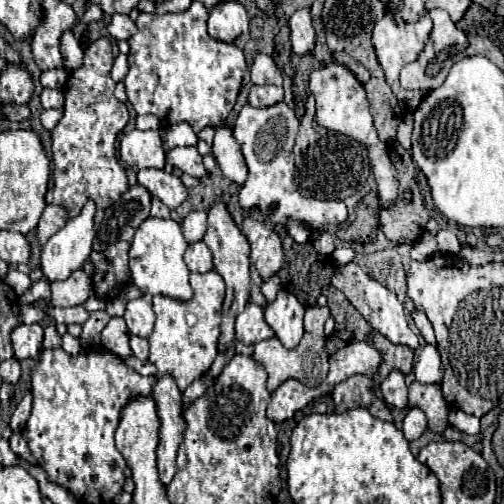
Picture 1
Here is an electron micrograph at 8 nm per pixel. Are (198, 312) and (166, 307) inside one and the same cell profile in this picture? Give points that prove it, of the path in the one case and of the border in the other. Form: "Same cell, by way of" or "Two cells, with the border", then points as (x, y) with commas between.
Same cell, by way of (182, 308)

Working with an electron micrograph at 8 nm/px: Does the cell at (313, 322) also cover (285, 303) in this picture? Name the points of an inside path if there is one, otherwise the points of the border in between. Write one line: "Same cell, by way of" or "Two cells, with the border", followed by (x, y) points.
Two cells, with the border (301, 346), (303, 339), (303, 317), (305, 316), (305, 311), (307, 310), (307, 307)

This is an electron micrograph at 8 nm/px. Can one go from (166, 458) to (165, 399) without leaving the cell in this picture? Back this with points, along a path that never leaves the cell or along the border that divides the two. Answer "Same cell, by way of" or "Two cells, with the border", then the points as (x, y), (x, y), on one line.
Same cell, by way of (167, 456)

